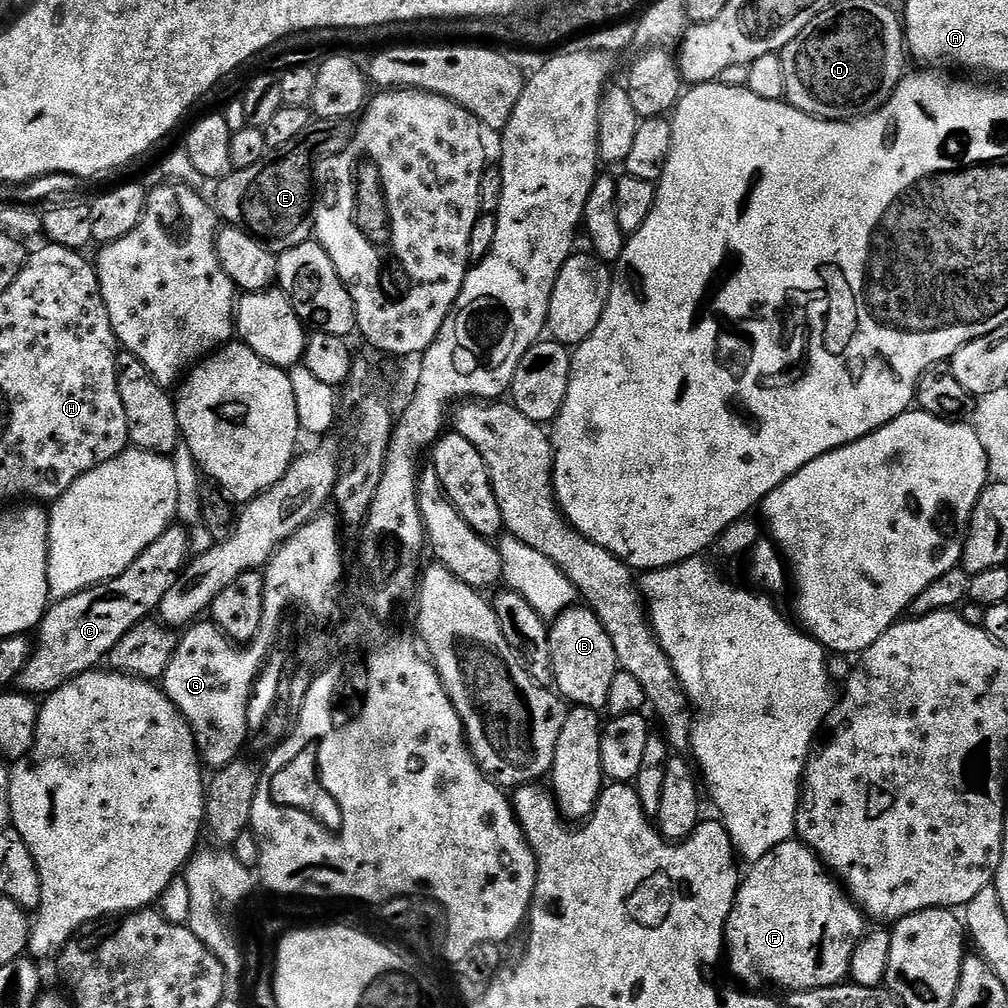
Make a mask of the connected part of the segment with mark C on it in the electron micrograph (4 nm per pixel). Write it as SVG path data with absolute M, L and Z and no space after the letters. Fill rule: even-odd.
M169 526L159 538L150 542L150 546L146 546L146 550L142 550L142 554L138 554L138 558L134 562L130 562L130 566L125 572L118 574L118 578L96 584L70 598L55 601L40 620L38 629L40 641L38 639L35 641L30 662L26 662L26 666L19 676L19 691L43 698L50 692L56 692L75 676L93 671L97 666L103 665L108 659L110 650L114 650L114 646L118 646L118 642L122 642L122 638L126 638L130 629L149 619L157 611L162 598L174 586L185 565L188 564L191 552L192 537L189 529L184 526Z

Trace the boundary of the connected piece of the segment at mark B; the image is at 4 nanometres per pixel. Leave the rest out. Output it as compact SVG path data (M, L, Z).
M587 606L568 608L551 621L548 637L555 691L569 705L578 708L607 709L610 682L614 682L618 665L614 654L614 642L610 642L610 634L606 634L602 622L598 622L591 608Z

